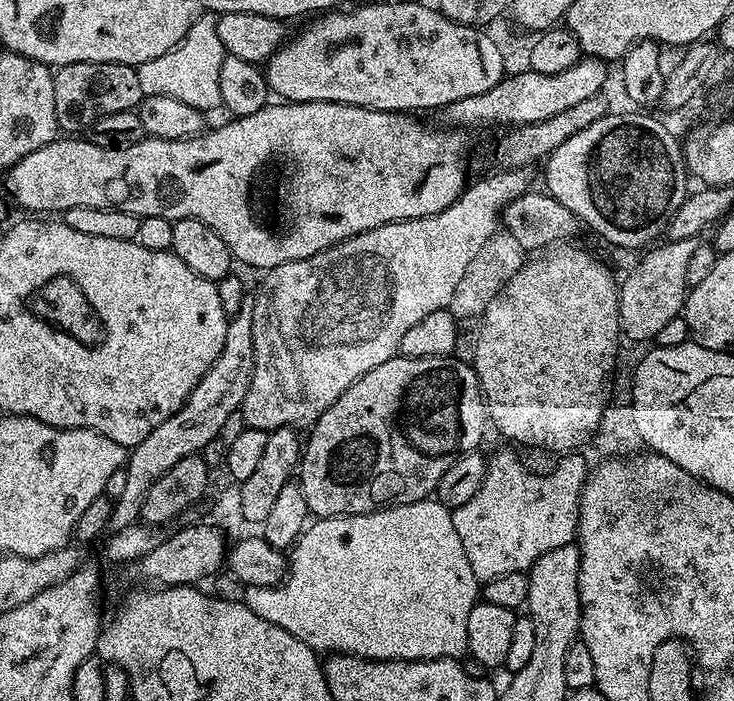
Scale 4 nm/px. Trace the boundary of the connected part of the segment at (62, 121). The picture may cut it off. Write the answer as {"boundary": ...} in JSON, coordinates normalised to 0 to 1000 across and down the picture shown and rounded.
{"boundary":[[[101,88],[83,91],[74,103],[76,180],[87,191],[109,191],[132,171],[162,160],[181,158],[198,138],[185,97],[161,88]]]}

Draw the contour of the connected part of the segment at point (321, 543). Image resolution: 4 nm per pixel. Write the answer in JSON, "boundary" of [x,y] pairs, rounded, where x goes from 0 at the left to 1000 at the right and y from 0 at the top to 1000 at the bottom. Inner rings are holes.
{"boundary":[[[584,710],[557,719],[537,719],[531,725],[518,725],[514,730],[500,730],[492,736],[444,736],[432,740],[429,746],[424,749],[425,759],[422,753],[409,760],[407,770],[396,783],[390,820],[383,833],[331,840],[330,859],[346,870],[351,882],[362,882],[362,887],[384,893],[384,899],[417,916],[417,922],[426,924],[432,933],[492,936],[496,942],[613,942],[636,932],[635,886],[640,883],[640,870],[646,870],[651,860],[657,839],[646,825],[646,813],[640,813],[640,796],[635,796],[635,785],[629,785],[629,772],[624,767],[624,756],[619,756],[612,725]]]}

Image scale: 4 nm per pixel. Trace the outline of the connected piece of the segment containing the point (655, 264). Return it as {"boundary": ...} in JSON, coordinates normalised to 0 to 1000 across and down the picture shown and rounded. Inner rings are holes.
{"boundary":[[[940,340],[895,347],[876,361],[879,365],[862,379],[857,394],[843,401],[845,471],[854,484],[857,479],[861,485],[892,486],[896,471],[902,471],[913,454],[928,449],[940,415],[935,402],[935,384],[940,379],[948,350],[950,344]]]}

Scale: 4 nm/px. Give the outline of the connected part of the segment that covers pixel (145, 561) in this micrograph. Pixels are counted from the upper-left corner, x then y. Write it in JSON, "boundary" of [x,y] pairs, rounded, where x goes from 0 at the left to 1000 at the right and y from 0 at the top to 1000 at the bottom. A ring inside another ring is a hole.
{"boundary":[[[283,745],[262,748],[257,753],[245,753],[240,760],[225,763],[223,772],[210,785],[199,787],[188,800],[191,816],[203,827],[207,836],[233,836],[237,833],[274,832],[277,822],[289,822],[304,812],[308,805],[307,760]]]}

